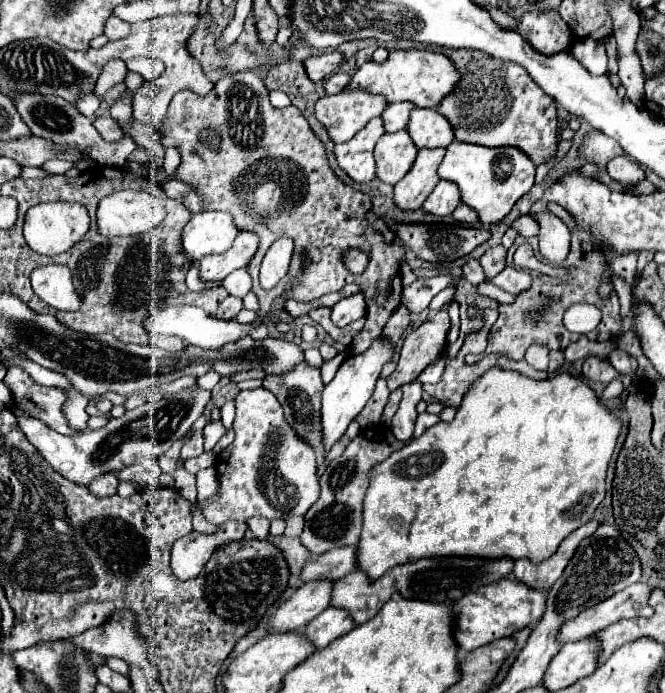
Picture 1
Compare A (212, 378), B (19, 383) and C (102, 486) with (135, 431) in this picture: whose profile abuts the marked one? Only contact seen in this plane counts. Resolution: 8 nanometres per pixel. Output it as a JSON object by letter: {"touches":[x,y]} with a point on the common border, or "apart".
{"A":{"touches":[205,389]},"B":{"touches":[52,428]},"C":{"touches":[101,475]}}

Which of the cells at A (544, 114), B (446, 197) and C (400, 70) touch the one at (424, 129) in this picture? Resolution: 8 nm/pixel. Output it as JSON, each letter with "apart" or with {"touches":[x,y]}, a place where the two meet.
{"A":{"touches":[447,120]},"B":"apart","C":{"touches":[425,107]}}

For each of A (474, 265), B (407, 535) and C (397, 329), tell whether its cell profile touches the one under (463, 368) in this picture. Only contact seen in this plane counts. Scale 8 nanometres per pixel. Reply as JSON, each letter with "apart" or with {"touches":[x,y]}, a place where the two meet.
{"A":"apart","B":{"touches":[474,382]},"C":"apart"}

